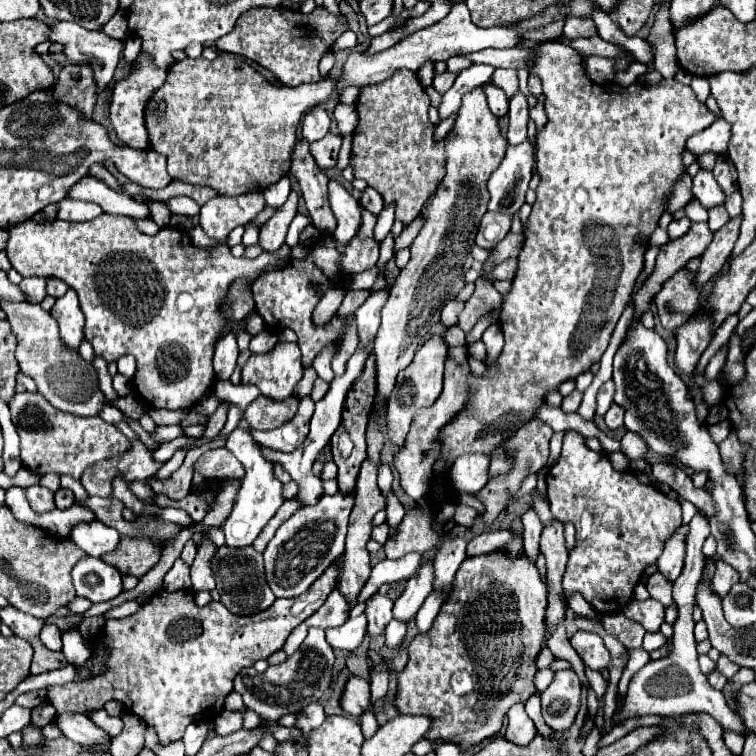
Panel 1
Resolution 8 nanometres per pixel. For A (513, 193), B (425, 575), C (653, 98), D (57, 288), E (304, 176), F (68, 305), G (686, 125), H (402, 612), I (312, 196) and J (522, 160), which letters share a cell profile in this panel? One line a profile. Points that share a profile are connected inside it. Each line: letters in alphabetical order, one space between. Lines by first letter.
A J
B H
C G
D
E I
F

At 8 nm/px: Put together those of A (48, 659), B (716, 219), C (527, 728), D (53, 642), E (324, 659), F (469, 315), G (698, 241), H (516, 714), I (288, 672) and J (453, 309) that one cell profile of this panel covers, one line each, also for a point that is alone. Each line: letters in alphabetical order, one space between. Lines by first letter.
A
B
C H
D
E I
F
G
J

